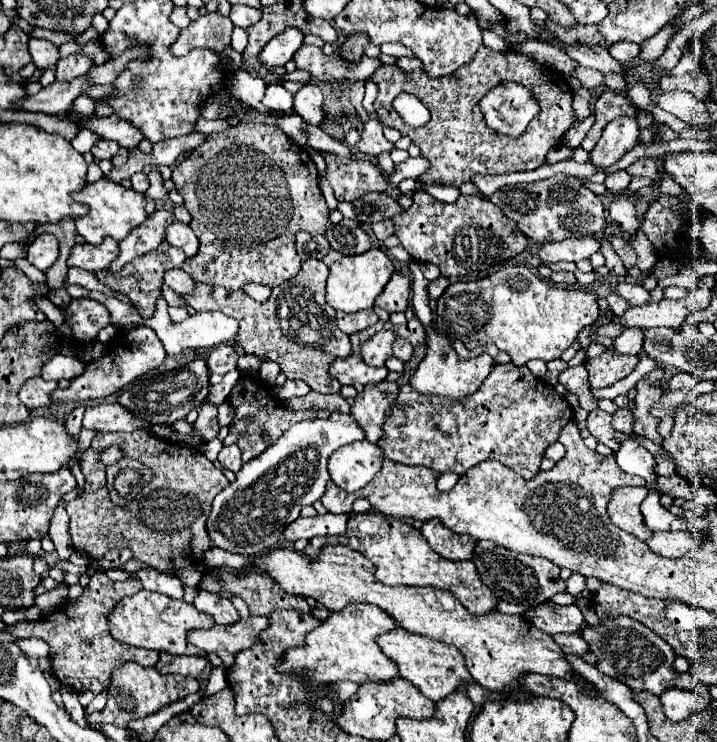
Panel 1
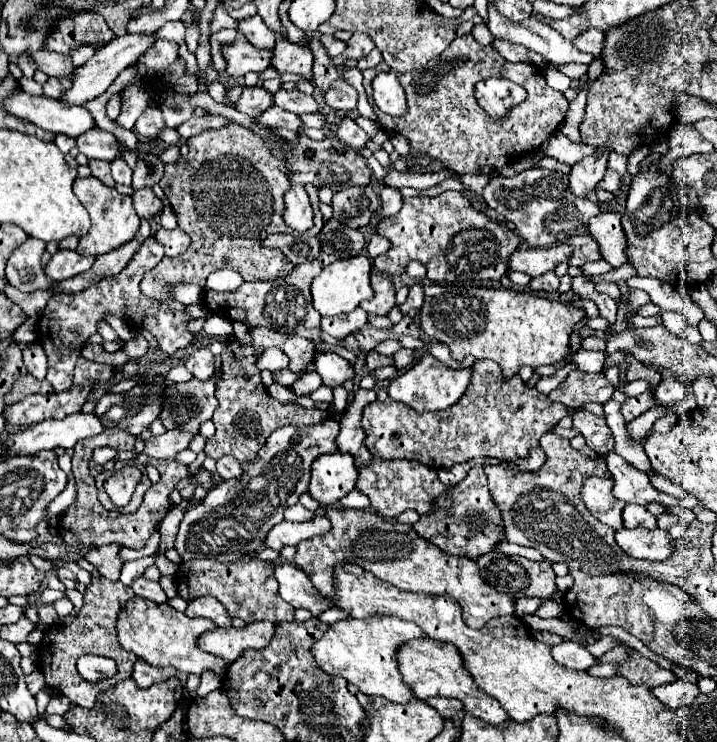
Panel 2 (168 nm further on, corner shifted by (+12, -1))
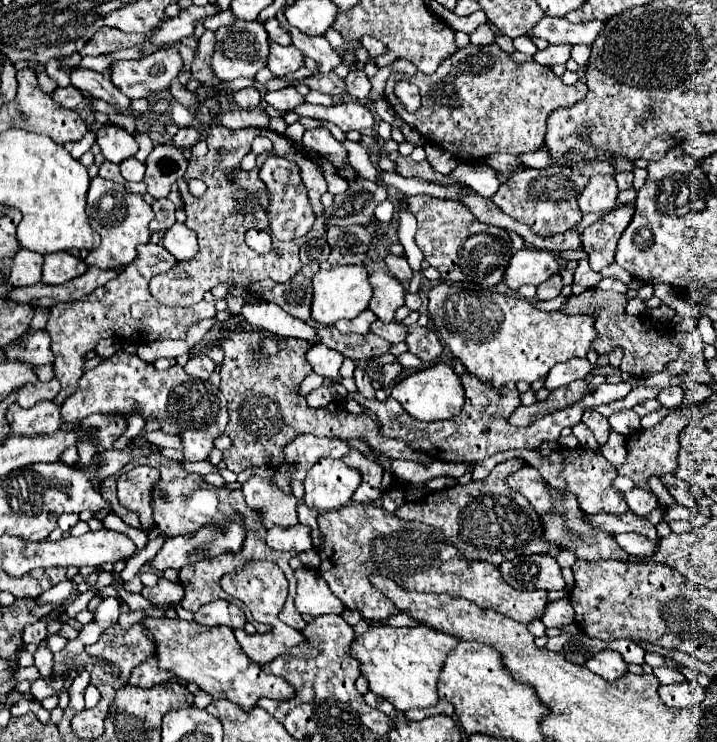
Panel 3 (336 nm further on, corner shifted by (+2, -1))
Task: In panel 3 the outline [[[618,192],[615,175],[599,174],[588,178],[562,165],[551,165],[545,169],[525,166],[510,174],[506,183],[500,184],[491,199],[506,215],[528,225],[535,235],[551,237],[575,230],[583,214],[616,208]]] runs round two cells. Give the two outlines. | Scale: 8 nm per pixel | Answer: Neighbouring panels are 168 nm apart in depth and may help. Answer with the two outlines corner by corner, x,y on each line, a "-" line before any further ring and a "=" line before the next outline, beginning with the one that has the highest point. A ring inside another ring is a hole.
551,165
545,169
530,169
525,166
522,170
510,174
506,183
500,184
491,199
506,215
528,225
535,235
551,237
575,230
581,223
583,213
578,198
588,180
588,177
567,166
=
599,174
589,177
578,198
582,213
603,212
616,208
618,192
615,175

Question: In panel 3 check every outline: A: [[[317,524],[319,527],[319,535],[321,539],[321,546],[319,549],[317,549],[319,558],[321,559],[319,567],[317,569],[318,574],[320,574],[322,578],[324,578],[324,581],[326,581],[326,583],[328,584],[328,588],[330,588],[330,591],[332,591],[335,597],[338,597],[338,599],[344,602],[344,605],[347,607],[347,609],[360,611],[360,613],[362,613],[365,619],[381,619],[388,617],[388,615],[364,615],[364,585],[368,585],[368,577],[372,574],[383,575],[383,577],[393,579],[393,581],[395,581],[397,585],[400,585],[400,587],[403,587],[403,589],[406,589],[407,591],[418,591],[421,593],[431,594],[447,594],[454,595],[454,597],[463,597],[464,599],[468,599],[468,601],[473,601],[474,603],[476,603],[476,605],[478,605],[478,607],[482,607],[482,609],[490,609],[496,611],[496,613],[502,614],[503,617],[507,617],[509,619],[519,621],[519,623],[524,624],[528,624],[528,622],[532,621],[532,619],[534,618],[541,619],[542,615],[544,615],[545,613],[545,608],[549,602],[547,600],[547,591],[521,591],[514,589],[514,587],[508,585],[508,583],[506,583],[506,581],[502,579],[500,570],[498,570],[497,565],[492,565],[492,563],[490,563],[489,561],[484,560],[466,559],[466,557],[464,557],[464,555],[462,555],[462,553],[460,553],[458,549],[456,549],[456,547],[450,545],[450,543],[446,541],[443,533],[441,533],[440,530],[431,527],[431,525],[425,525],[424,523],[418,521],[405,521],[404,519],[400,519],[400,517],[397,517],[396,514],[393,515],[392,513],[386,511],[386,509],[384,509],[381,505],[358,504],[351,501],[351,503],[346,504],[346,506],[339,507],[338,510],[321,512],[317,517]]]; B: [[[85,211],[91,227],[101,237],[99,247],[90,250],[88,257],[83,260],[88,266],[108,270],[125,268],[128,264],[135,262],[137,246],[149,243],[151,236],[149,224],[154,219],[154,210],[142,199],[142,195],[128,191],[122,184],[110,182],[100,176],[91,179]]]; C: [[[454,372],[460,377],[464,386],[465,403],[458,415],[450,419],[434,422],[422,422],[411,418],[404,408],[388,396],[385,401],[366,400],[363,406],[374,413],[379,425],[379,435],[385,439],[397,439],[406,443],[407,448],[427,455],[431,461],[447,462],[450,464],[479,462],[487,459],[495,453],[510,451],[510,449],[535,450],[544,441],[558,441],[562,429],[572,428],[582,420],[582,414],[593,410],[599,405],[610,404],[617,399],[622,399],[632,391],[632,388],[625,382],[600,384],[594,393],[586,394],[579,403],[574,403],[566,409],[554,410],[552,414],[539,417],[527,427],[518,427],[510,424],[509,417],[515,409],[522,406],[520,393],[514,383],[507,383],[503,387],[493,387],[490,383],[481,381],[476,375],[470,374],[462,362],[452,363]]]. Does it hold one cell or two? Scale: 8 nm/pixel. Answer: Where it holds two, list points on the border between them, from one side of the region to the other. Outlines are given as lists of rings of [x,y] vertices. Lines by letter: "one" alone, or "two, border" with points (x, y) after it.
A: one
B: one
C: one

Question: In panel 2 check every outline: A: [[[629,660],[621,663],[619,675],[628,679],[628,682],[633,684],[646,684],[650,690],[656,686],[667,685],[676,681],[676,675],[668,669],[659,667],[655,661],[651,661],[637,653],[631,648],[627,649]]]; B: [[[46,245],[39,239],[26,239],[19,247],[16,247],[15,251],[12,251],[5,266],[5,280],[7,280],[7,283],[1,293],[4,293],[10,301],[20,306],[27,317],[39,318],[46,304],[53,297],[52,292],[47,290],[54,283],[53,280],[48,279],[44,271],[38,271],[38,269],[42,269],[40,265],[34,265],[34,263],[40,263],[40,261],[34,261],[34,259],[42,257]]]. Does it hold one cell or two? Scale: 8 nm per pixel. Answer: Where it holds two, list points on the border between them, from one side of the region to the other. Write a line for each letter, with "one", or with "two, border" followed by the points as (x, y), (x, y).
A: one
B: two, border (7, 282), (22, 291), (46, 290)

